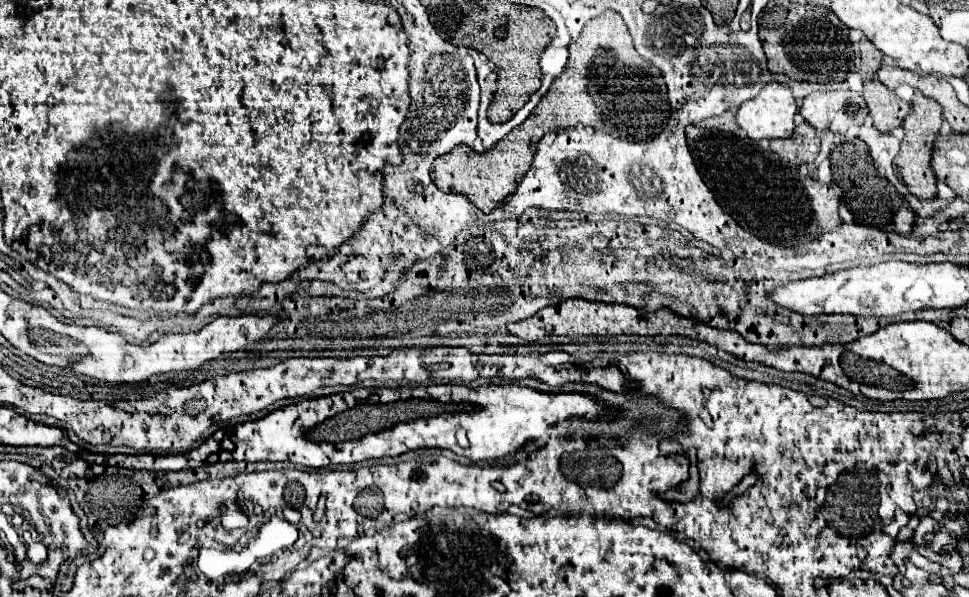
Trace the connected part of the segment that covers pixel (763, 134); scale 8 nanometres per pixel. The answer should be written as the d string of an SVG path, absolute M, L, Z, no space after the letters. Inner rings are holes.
M770 81L758 97L738 107L736 121L750 139L784 139L794 131L796 99L788 85Z

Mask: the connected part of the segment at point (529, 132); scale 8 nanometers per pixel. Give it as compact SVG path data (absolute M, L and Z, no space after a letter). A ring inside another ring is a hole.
M608 9L596 19L590 19L578 41L570 43L568 51L570 57L564 71L554 79L552 87L540 99L530 117L512 129L494 149L476 153L468 145L456 145L450 153L434 159L432 179L442 191L464 193L478 209L488 213L516 191L532 165L534 147L544 133L576 127L578 123L594 129L606 129L606 133L614 137L618 137L618 131L626 131L626 127L610 115L610 103L614 103L614 95L622 95L622 91L630 91L630 87L642 87L642 83L638 83L638 75L646 75L646 63L650 61L640 57L634 49L622 17Z

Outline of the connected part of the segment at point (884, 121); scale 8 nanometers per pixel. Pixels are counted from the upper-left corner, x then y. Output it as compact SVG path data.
M876 77L864 81L862 95L870 109L874 127L880 131L892 131L894 127L902 125L904 117L910 113L910 103L896 97L894 91L882 85Z

